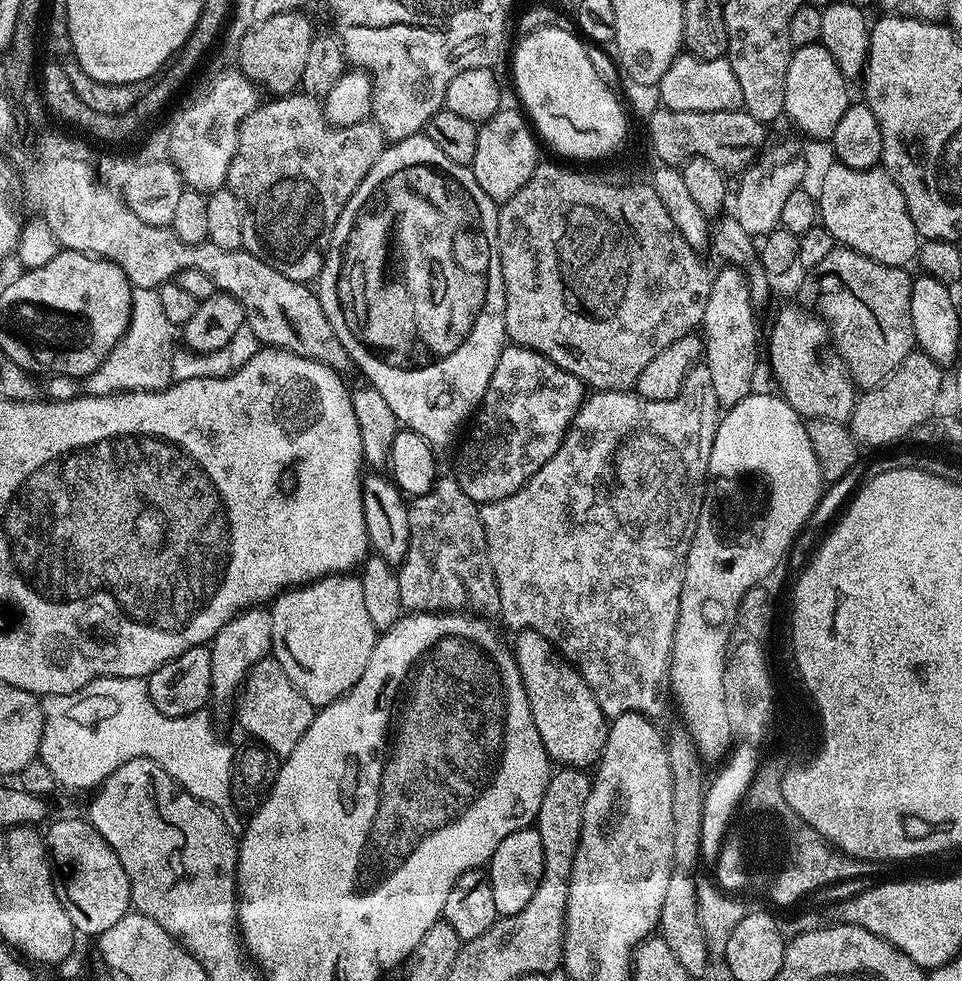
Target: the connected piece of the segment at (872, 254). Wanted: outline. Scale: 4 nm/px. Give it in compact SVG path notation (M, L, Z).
M839 162L824 172L818 191L819 223L837 245L891 268L902 268L917 259L922 237L917 232L902 190L882 166L858 170Z

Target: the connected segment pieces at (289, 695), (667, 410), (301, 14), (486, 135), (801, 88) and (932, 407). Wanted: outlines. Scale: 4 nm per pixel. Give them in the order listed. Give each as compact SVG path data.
M274 658L259 660L247 676L238 693L238 705L240 704L240 724L249 732L253 741L259 742L271 752L283 758L289 756L302 742L302 734L310 730L310 722L316 717L317 709L286 678L286 670Z
M697 366L689 372L686 382L682 386L682 390L674 398L669 400L650 400L647 402L637 403L636 413L620 412L617 416L612 416L609 420L600 420L597 424L588 424L587 407L582 406L576 411L576 416L572 420L572 426L568 429L564 436L562 446L558 446L558 450L554 454L554 458L550 458L546 462L546 466L542 466L542 470L535 472L523 486L514 494L510 494L505 500L498 502L490 502L489 504L479 505L481 526L485 530L485 538L488 543L488 552L490 566L493 567L494 578L497 582L498 598L501 599L501 610L499 619L505 620L510 627L515 630L527 630L529 632L537 632L542 634L556 647L556 651L580 671L580 676L590 686L590 690L594 694L594 698L598 702L598 706L604 711L605 717L615 718L626 714L627 712L640 712L643 716L649 718L657 718L664 712L664 696L666 700L666 685L668 684L668 664L672 660L672 643L674 642L674 630L678 626L678 610L680 609L680 599L682 598L682 578L686 570L686 558L688 551L692 545L692 539L696 533L698 526L698 518L700 511L704 505L704 489L709 481L708 479L708 459L710 458L710 450L714 446L714 434L716 433L716 425L718 423L718 405L714 398L714 386L710 386L710 370L706 366Z
M304 10L279 12L239 37L239 71L257 85L265 84L277 97L295 93L301 87L302 70L306 70L306 57L310 55L314 35L312 20L306 13Z
M501 107L489 120L478 127L478 146L474 149L474 162L470 165L474 178L482 190L497 205L505 204L534 174L538 157L536 157L538 136L523 111Z
M822 43L807 44L793 51L790 70L786 70L786 98L784 116L792 119L792 124L800 132L813 136L816 140L827 141L834 134L842 114L846 114L850 103L848 97L850 82L838 70L838 62L830 50Z
M913 350L907 358L892 372L882 384L876 385L859 393L851 418L846 421L846 427L852 433L856 443L861 446L869 444L872 448L880 448L883 444L892 444L895 440L911 437L914 426L922 426L937 411L936 403L940 400L940 387L944 384L941 365L934 362L926 353Z

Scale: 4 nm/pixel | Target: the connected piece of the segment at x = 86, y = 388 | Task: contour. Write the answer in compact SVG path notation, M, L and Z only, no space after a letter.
M133 288L128 328L98 370L83 377L83 391L89 396L112 396L115 392L157 392L167 388L173 383L172 353L178 348L177 333L175 336L172 332L175 332L174 325L166 318L156 289Z

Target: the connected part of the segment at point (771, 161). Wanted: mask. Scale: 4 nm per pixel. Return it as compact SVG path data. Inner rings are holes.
M769 143L760 155L739 173L740 185L734 188L734 199L730 204L731 215L742 225L742 230L753 238L762 238L780 227L782 209L789 194L804 181L804 160L788 144ZM736 196L736 201L735 200Z

